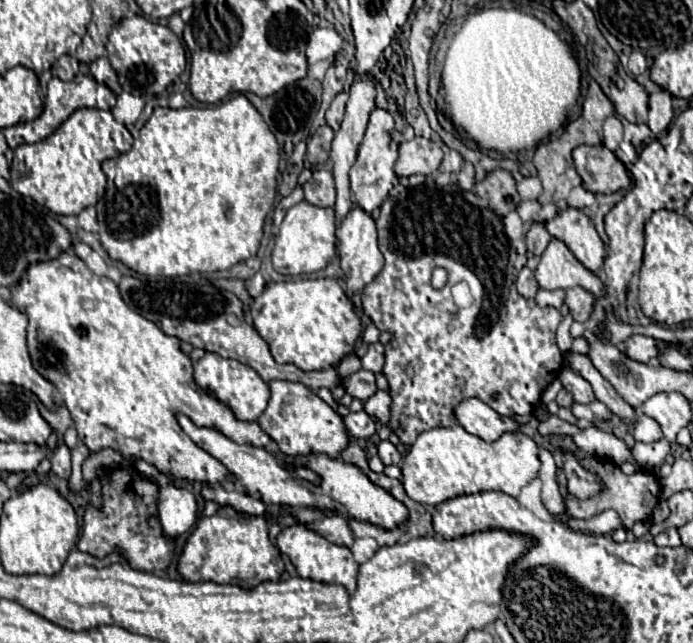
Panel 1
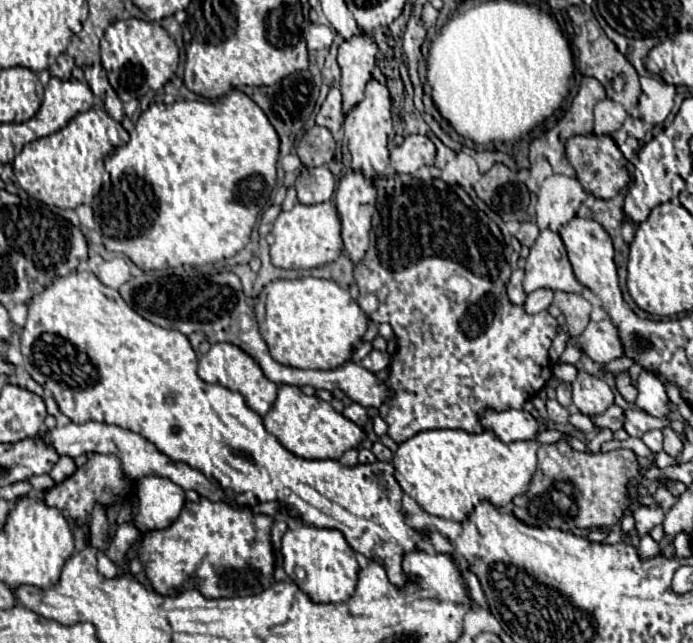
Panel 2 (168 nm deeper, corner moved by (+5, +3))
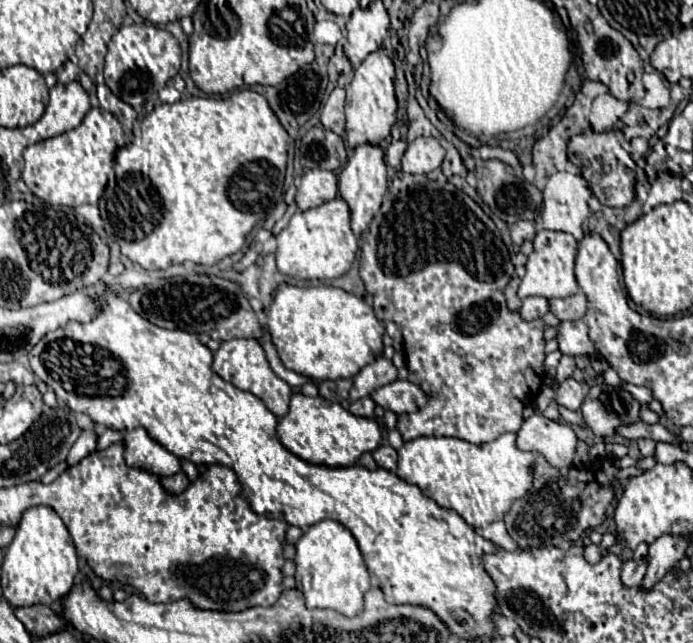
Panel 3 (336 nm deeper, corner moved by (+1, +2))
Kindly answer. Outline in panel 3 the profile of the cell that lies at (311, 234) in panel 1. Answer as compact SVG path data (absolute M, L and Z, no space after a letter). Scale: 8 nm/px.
M339 197L331 199L315 209L297 211L289 225L277 235L277 269L283 275L315 281L315 279L335 279L345 275L355 257L357 257L359 241L357 235L351 231L349 219L349 205Z

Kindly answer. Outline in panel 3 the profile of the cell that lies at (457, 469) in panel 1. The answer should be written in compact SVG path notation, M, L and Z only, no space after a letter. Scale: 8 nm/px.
M503 433L495 441L473 445L469 441L453 439L453 437L417 437L413 441L403 443L403 447L397 451L399 461L397 461L397 475L411 483L417 485L427 497L437 501L445 509L455 509L469 525L477 529L485 529L493 521L501 521L505 513L511 509L513 501L523 497L533 483L533 461L535 455L517 449L515 445L515 433Z

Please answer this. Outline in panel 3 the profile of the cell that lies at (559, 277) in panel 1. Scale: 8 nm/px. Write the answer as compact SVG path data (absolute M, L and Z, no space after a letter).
M549 229L537 231L537 235L533 239L533 253L529 255L527 265L525 265L527 273L521 279L517 295L521 299L525 299L529 295L539 295L539 297L551 299L551 297L569 297L569 295L579 293L579 285L573 275L575 257L577 257L577 241L573 235L561 233L561 231L549 231Z

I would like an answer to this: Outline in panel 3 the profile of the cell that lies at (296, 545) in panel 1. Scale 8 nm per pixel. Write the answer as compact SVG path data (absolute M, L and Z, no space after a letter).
M319 521L311 525L297 541L297 589L305 595L307 607L333 609L347 617L355 617L363 609L363 595L371 589L371 577L363 563L363 555L355 537L337 521Z

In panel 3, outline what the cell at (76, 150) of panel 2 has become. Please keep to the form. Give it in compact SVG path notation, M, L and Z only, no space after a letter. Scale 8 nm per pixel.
M91 108L91 111L89 111L89 113L87 113L87 115L85 115L85 117L83 117L83 121L81 121L81 125L79 125L79 127L77 127L77 129L71 129L71 131L67 131L67 133L63 133L63 135L57 135L57 137L51 137L51 139L45 139L45 141L39 141L39 143L35 143L35 145L31 145L31 147L27 147L27 149L25 149L25 153L23 153L23 157L25 157L25 169L23 169L23 173L21 173L21 179L23 179L23 181L25 181L25 185L27 185L27 187L29 187L29 189L31 189L31 193L33 193L33 195L37 195L37 197L39 197L39 199L43 199L43 201L47 201L47 203L54 209L58 209L59 206L61 206L61 207L77 207L77 205L83 205L83 203L91 203L91 205L95 205L95 203L97 203L97 201L99 201L99 197L101 197L101 195L103 195L103 191L105 193L105 189L107 189L107 187L109 187L109 185L111 185L111 183L113 183L113 181L115 181L115 185L117 185L115 172L114 172L115 154L116 154L117 149L123 147L126 144L126 141L125 141L125 137L124 137L124 132L122 130L122 125L119 122L119 120L116 120L116 119L117 118L114 115L112 115L111 113L108 113L106 111L103 111L100 108Z

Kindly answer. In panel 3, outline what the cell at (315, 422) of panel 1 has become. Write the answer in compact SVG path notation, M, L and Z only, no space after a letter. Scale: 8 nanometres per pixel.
M303 393L291 395L289 413L279 419L277 433L281 443L291 453L301 457L303 461L309 461L313 465L325 465L325 467L351 467L359 461L363 453L375 451L383 441L381 427L375 419L355 417L339 403L325 401L319 395L307 397Z

